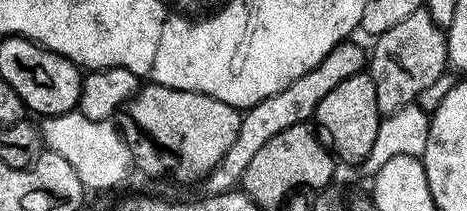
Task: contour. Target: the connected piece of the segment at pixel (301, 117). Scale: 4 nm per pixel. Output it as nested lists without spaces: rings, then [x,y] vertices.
[[[350,38],[343,40],[315,68],[308,70],[308,74],[293,80],[284,90],[280,90],[280,94],[272,94],[268,98],[264,98],[264,102],[256,102],[256,106],[242,112],[240,134],[236,134],[236,142],[232,142],[228,154],[224,154],[221,162],[206,175],[204,187],[206,187],[207,193],[217,194],[231,191],[241,181],[244,170],[248,170],[248,162],[252,162],[254,155],[271,138],[276,138],[276,134],[280,134],[280,130],[288,130],[288,126],[313,121],[314,111],[320,106],[320,98],[324,98],[324,94],[328,94],[328,90],[340,86],[340,82],[344,82],[344,78],[352,78],[352,74],[363,71],[367,67],[367,49],[362,49],[360,45],[353,44],[352,41],[353,39]]]

